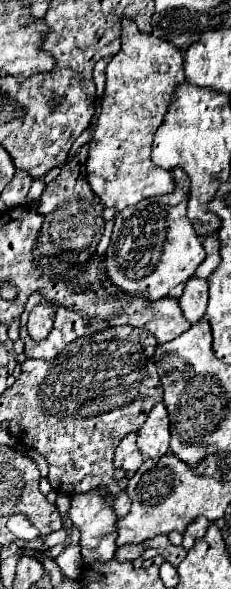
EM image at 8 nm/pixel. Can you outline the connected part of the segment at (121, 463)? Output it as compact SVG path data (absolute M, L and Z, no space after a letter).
M129 433L121 439L121 443L115 449L115 459L113 459L115 467L125 469L125 471L137 471L141 467L143 455L137 449L135 439L137 439L137 433Z

